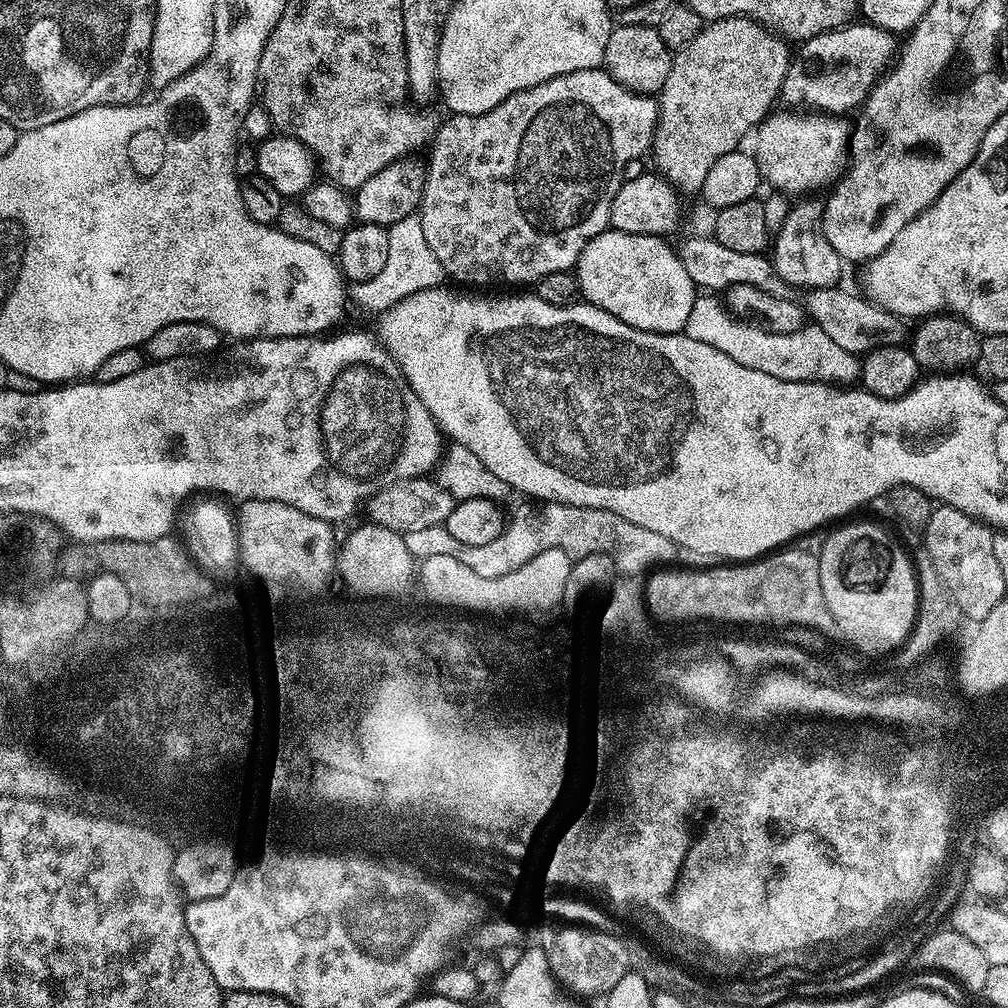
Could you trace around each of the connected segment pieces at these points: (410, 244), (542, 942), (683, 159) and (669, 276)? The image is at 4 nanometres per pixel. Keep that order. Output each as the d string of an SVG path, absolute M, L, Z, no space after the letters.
M419 215L401 216L398 222L394 222L388 228L388 234L389 249L387 251L386 266L374 278L370 278L369 281L353 283L350 288L351 303L353 300L358 307L365 308L368 312L377 312L377 314L387 312L389 308L395 307L396 304L406 298L410 298L410 294L418 294L418 290L426 290L429 286L439 285L443 281L440 279L445 279L446 276L443 266L438 262L438 258L434 258L434 250L430 250L430 246L426 243Z
M564 926L556 930L544 927L535 943L546 954L552 976L571 995L586 999L594 996L607 996L618 986L627 972L631 971L630 954L627 943L606 932L592 932L593 929L578 926Z
M728 16L725 20L705 23L698 38L675 53L670 78L666 78L658 93L660 118L656 135L650 140L652 152L656 155L655 171L682 192L697 193L706 180L706 174L710 174L710 166L714 166L722 154L737 151L743 145L740 143L744 135L768 120L773 111L772 103L781 95L790 67L787 46L775 31L746 16Z
M605 229L584 247L577 260L576 277L581 297L631 328L643 332L683 333L698 287L668 242L663 236Z

